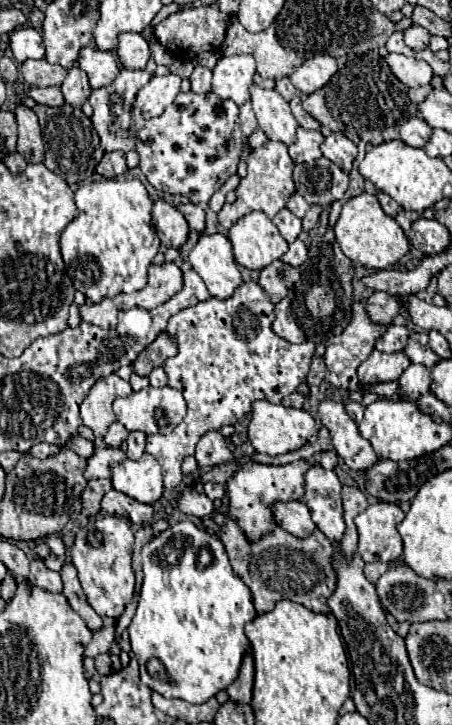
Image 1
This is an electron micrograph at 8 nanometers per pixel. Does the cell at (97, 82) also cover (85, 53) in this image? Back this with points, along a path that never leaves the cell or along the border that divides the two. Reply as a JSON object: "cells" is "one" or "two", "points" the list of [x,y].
{"cells":"one","points":[[97,66]]}

